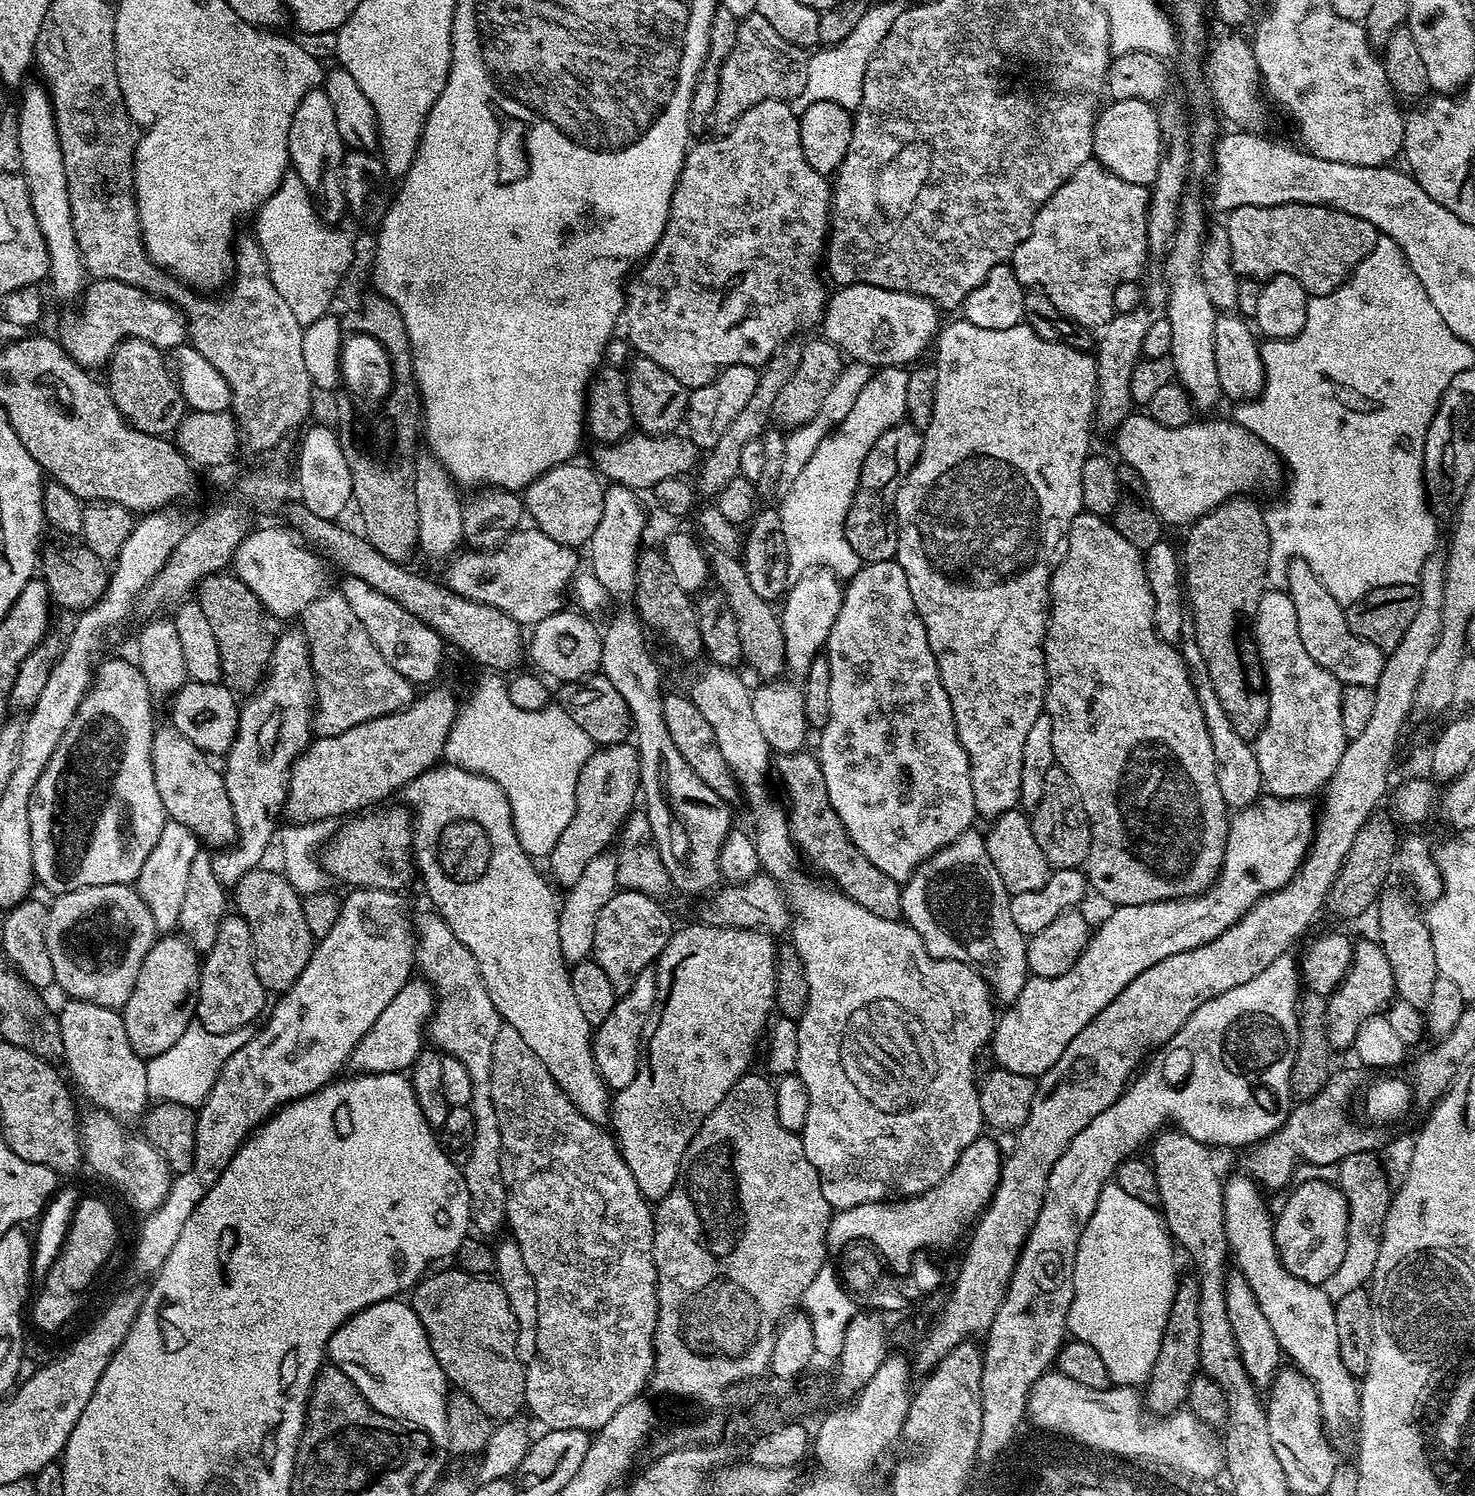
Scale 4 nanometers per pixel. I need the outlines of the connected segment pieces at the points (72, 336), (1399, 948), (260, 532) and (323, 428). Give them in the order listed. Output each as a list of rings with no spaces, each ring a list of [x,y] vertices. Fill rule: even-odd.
[[[92,280],[85,287],[78,307],[80,307],[80,317],[77,318],[76,324],[65,326],[60,341],[68,351],[68,357],[82,368],[96,370],[99,364],[100,367],[107,365],[112,351],[126,338],[142,338],[153,342],[169,340],[169,345],[172,346],[183,344],[188,340],[188,325],[184,313],[172,301],[154,298],[150,294],[138,290],[138,286],[126,286],[117,280]]]
[[[1393,886],[1385,887],[1380,893],[1379,943],[1384,945],[1386,958],[1390,958],[1390,970],[1394,970],[1394,986],[1399,999],[1410,1002],[1410,1006],[1421,1010],[1427,1009],[1431,991],[1437,980],[1436,959],[1434,958],[1434,942],[1430,938],[1427,923],[1412,909],[1412,904]]]
[[[287,527],[260,528],[249,531],[245,539],[238,545],[236,555],[231,560],[234,574],[262,602],[268,615],[277,621],[299,617],[304,607],[318,599],[325,591],[325,561],[317,556],[311,548],[298,542]]]
[[[319,422],[313,423],[313,425],[313,428],[305,427],[303,429],[303,432],[305,432],[304,437],[302,437],[300,440],[300,453],[298,453],[296,456],[296,478],[294,474],[294,480],[296,484],[297,482],[300,483],[300,496],[298,496],[298,500],[299,503],[306,505],[306,507],[310,510],[310,514],[318,514],[318,518],[326,518],[327,520],[339,521],[341,519],[340,515],[342,515],[343,512],[347,510],[347,508],[350,508],[350,505],[353,503],[350,466],[346,462],[346,455],[343,454],[343,448],[340,445],[339,438],[335,432],[335,429],[327,424],[321,424]]]

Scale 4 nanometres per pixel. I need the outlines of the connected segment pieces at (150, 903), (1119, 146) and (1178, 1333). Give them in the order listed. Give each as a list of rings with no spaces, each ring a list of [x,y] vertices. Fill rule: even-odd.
[[[168,820],[162,826],[162,834],[158,834],[158,842],[154,842],[150,858],[146,858],[139,878],[134,881],[134,887],[140,893],[142,902],[146,902],[146,906],[150,908],[157,933],[171,933],[179,925],[190,862],[194,862],[194,854],[201,851],[201,848],[200,841],[186,826],[173,820]]]
[[[1113,99],[1108,109],[1101,111],[1092,128],[1092,155],[1124,182],[1151,186],[1158,174],[1164,154],[1164,139],[1160,133],[1160,114],[1146,101]]]
[[[1181,1275],[1176,1293],[1170,1302],[1170,1314],[1166,1318],[1166,1326],[1162,1330],[1162,1338],[1158,1346],[1158,1358],[1152,1367],[1152,1375],[1148,1377],[1146,1391],[1142,1399],[1147,1411],[1152,1414],[1167,1414],[1181,1411],[1187,1401],[1190,1382],[1201,1371],[1199,1362],[1199,1342],[1201,1341],[1201,1323],[1198,1318],[1198,1302],[1200,1281],[1195,1275]]]

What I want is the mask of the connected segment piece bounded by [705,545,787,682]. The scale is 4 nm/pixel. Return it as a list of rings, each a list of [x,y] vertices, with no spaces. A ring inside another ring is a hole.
[[[707,545],[705,547],[705,556],[708,558],[709,573],[712,575],[713,583],[723,596],[727,605],[730,606],[731,612],[734,614],[734,620],[737,623],[738,638],[741,641],[743,663],[749,665],[762,679],[766,682],[772,682],[779,679],[779,676],[783,671],[787,669],[785,662],[785,639],[782,638],[782,630],[780,626],[779,615],[775,610],[775,607],[767,600],[764,600],[755,593],[751,588],[750,578],[746,575],[746,570],[743,565],[743,561],[736,557],[733,553],[718,550],[717,547]]]

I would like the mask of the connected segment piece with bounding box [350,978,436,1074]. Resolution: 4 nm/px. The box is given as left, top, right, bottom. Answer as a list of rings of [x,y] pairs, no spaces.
[[[409,978],[406,986],[402,986],[402,990],[394,994],[390,1006],[382,1010],[378,1022],[374,1022],[370,1030],[366,1030],[366,1034],[352,1051],[351,1071],[356,1074],[407,1073],[420,1053],[425,1051],[426,1029],[435,1007],[436,997],[431,987],[423,979]]]

